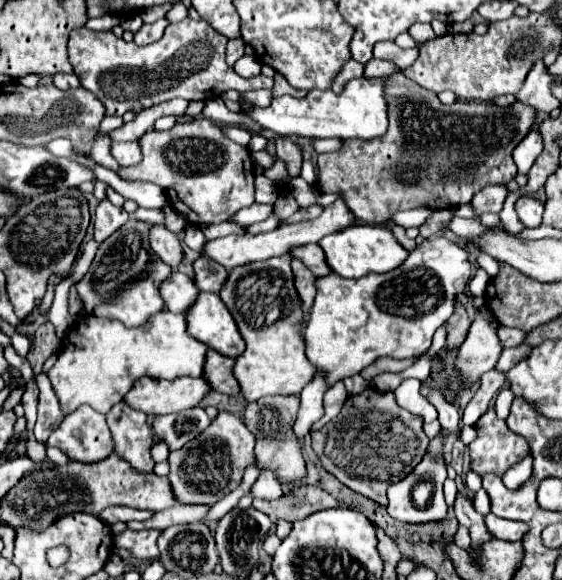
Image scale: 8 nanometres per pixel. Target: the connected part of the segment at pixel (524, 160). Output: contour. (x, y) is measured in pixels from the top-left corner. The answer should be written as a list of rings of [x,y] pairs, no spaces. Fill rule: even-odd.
[[[533,129],[513,151],[513,159],[519,167],[519,173],[527,173],[531,169],[531,165],[539,157],[541,149],[543,149],[543,137],[539,131]]]

